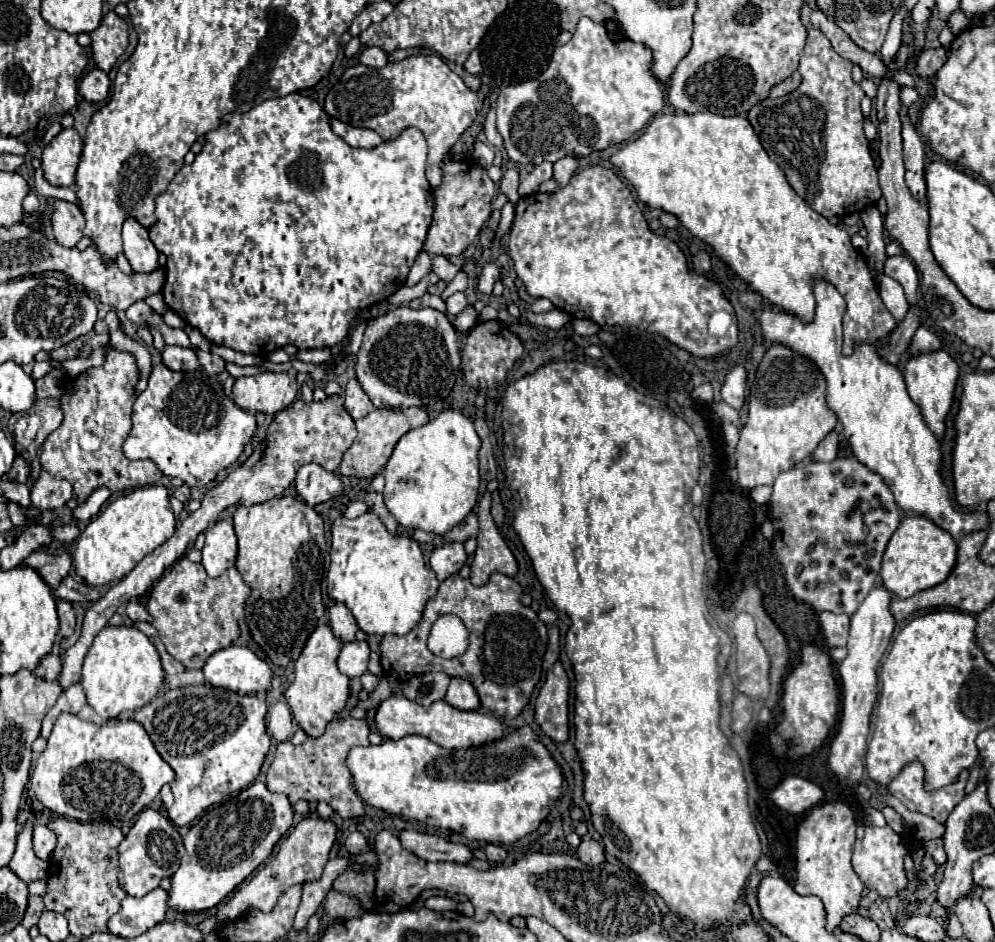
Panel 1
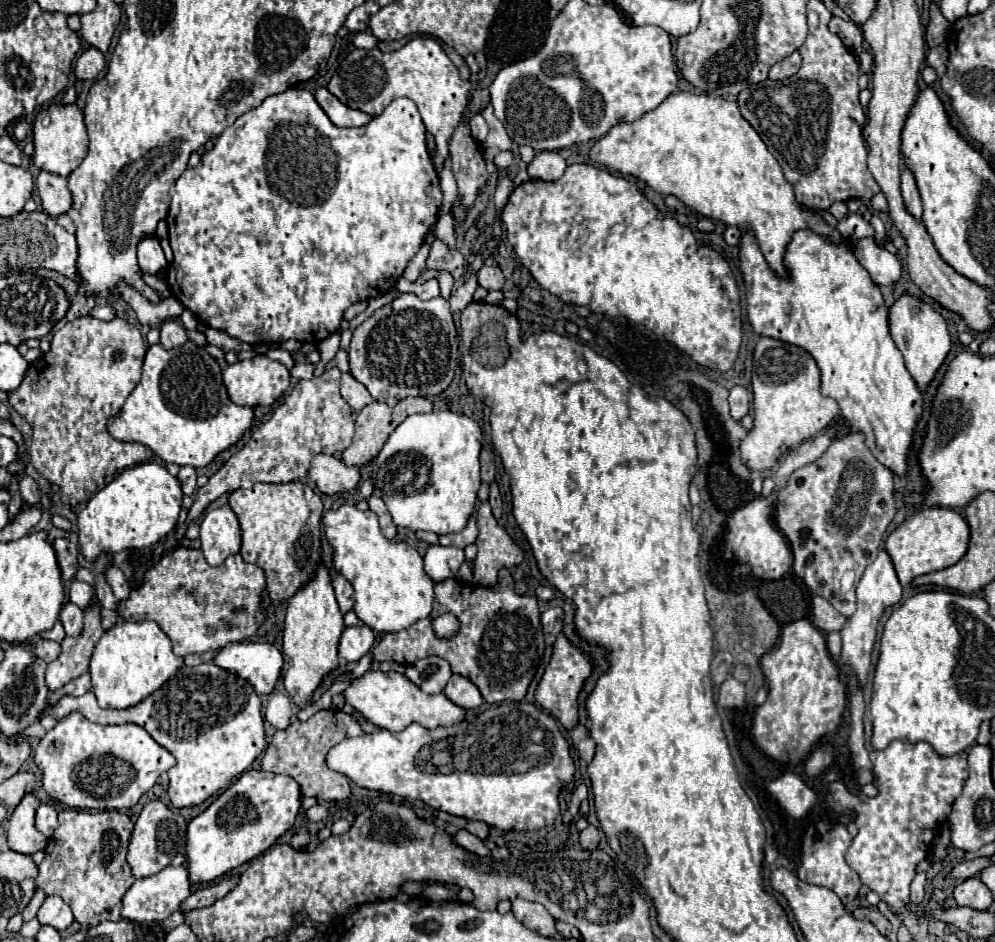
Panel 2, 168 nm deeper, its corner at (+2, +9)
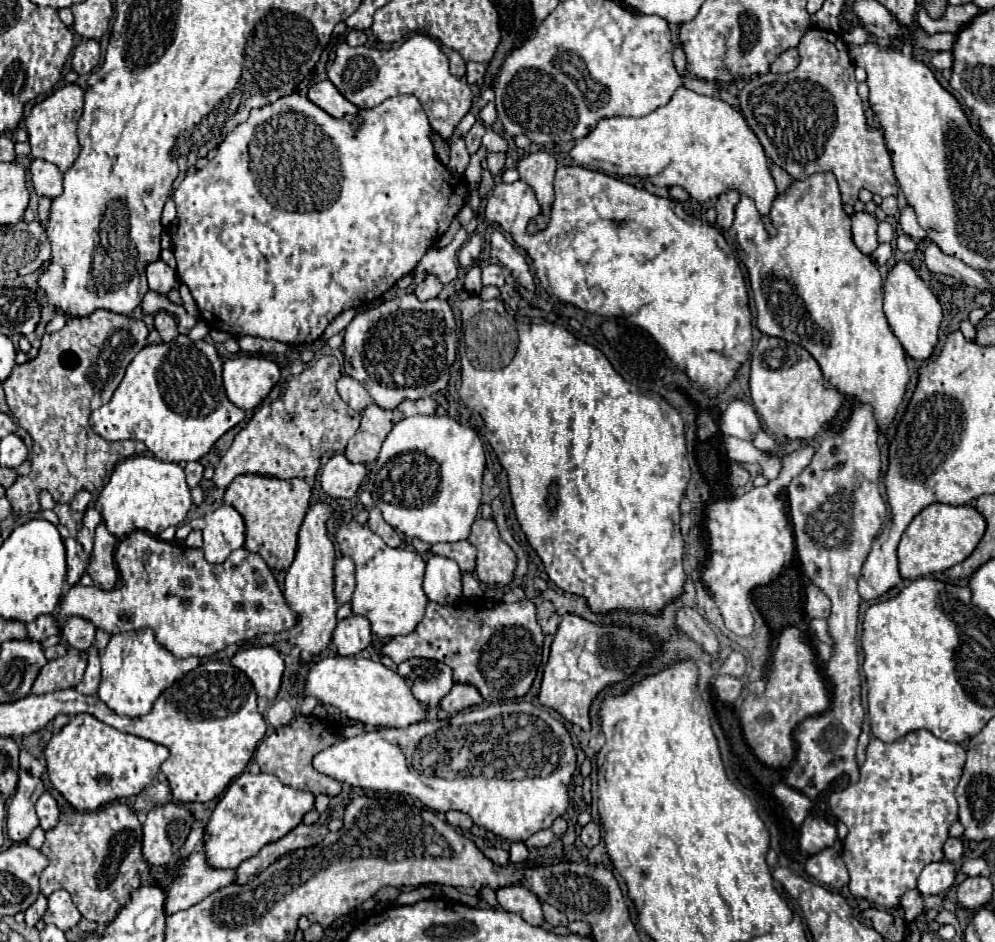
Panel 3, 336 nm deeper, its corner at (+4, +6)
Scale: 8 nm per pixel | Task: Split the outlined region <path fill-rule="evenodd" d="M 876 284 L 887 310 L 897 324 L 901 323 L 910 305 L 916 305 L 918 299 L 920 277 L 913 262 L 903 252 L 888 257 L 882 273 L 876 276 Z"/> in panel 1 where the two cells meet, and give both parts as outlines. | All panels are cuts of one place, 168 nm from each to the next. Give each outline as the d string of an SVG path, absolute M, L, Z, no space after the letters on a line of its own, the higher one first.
M900 252L899 255L888 257L883 265L882 274L901 284L910 305L917 304L917 288L920 286L920 277L913 262L906 254Z
M878 274L876 276L876 284L879 292L879 297L883 300L887 310L895 318L896 323L901 323L910 307L910 302L905 297L903 287L897 280Z

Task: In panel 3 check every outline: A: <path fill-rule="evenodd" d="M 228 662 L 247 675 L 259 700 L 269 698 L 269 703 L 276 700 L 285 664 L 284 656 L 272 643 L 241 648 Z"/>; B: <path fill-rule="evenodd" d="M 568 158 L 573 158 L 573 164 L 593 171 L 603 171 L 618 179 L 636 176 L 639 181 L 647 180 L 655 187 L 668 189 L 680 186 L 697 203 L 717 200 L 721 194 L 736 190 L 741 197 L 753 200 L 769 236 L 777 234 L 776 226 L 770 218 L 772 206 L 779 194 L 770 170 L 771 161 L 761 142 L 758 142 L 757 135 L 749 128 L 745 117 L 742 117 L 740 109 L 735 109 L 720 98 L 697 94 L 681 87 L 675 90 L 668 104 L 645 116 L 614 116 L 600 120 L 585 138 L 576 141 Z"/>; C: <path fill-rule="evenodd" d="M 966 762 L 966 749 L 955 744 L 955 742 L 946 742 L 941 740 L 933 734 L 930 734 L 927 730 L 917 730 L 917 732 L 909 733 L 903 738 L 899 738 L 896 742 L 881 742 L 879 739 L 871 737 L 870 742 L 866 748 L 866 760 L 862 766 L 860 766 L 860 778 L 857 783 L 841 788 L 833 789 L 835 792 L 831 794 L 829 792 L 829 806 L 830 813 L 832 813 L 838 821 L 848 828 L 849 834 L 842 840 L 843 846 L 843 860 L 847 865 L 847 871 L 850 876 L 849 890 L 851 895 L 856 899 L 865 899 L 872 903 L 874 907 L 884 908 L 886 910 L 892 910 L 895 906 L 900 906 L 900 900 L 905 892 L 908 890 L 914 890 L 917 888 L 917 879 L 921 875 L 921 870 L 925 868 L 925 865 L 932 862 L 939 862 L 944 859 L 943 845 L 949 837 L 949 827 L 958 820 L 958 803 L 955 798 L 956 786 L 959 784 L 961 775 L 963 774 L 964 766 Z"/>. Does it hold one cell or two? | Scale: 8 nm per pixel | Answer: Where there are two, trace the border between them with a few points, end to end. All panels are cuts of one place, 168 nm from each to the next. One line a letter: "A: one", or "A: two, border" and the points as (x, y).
A: one
B: one
C: one

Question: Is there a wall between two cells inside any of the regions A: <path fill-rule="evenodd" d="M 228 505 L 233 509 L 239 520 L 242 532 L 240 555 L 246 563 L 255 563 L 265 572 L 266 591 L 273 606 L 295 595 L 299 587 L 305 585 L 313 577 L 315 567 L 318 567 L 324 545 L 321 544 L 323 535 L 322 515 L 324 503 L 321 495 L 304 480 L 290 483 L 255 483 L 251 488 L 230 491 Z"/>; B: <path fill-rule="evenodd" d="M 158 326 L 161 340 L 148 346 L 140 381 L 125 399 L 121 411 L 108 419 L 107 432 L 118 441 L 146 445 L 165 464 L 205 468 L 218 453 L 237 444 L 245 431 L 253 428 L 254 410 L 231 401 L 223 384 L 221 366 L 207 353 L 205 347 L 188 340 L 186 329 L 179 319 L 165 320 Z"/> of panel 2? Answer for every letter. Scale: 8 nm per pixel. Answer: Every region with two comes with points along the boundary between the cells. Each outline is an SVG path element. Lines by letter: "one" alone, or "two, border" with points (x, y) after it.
A: one
B: two, border (188, 340), (170, 349), (166, 348), (160, 341)

